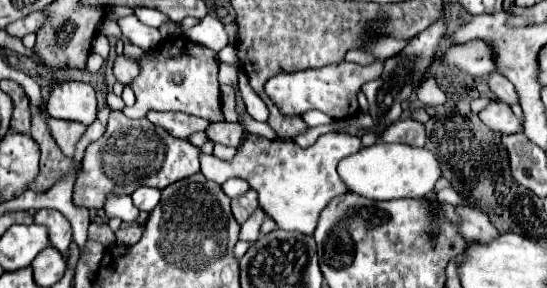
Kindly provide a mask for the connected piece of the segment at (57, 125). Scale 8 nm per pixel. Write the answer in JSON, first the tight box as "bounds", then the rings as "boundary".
{"bounds":[48,118,86,158],"boundary":[[[50,118],[48,120],[48,126],[50,126],[52,138],[56,140],[58,148],[62,150],[62,154],[68,156],[68,158],[72,158],[74,156],[74,146],[76,146],[78,138],[82,136],[82,132],[86,130],[86,126],[80,124],[80,122],[56,120],[56,118]]]}

